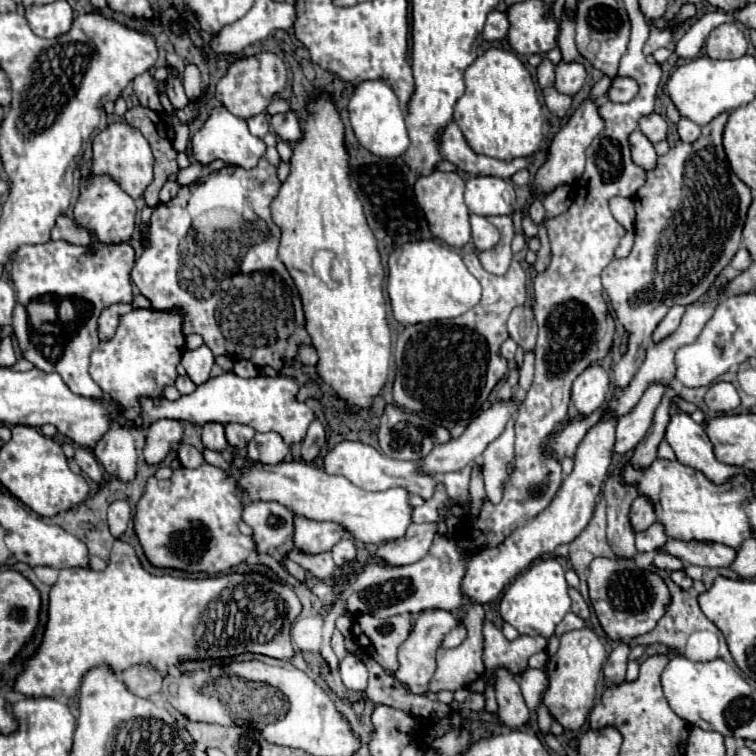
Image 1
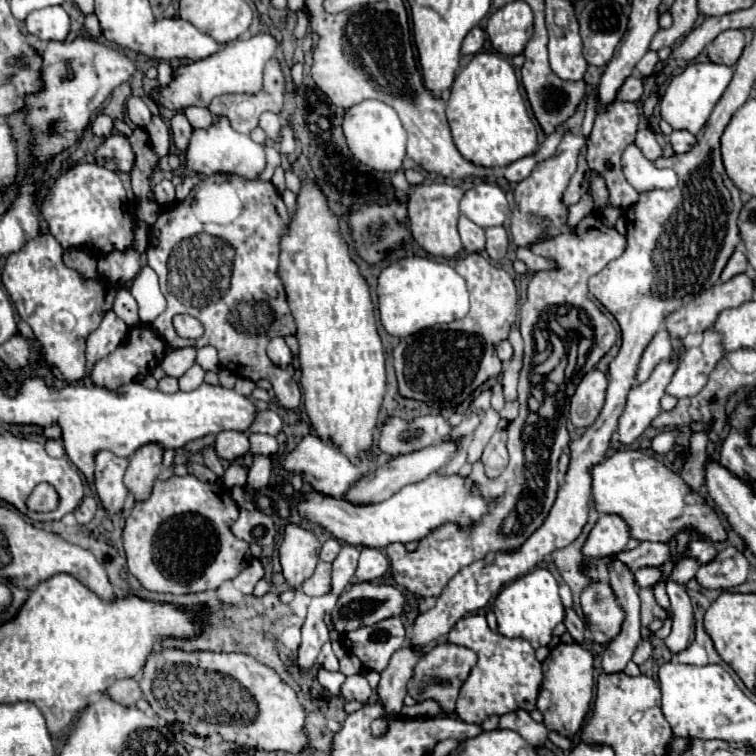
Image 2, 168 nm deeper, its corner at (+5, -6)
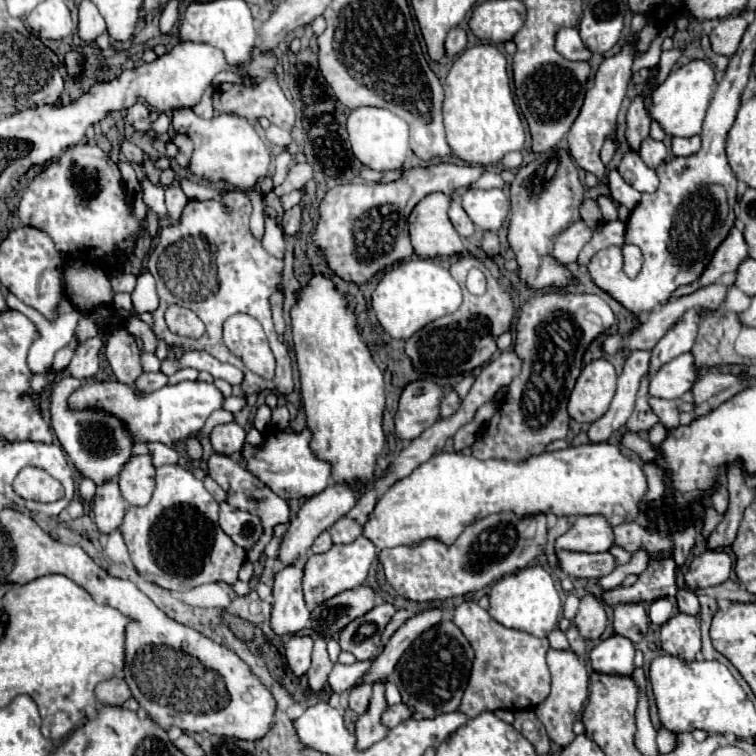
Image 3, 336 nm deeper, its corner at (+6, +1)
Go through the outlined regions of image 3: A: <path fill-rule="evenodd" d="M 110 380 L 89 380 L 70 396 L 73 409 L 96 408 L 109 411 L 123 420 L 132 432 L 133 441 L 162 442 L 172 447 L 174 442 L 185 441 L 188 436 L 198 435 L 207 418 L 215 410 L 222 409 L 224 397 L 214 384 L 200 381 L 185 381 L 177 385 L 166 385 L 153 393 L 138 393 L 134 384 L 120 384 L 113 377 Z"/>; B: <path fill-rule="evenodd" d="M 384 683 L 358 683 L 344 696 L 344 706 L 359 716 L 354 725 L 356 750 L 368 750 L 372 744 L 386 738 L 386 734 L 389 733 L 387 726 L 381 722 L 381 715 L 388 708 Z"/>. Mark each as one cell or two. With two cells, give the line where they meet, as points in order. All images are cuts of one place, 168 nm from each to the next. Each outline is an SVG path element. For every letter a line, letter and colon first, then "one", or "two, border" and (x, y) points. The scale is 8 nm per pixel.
A: one
B: two, border (372, 684), (369, 703), (360, 717)

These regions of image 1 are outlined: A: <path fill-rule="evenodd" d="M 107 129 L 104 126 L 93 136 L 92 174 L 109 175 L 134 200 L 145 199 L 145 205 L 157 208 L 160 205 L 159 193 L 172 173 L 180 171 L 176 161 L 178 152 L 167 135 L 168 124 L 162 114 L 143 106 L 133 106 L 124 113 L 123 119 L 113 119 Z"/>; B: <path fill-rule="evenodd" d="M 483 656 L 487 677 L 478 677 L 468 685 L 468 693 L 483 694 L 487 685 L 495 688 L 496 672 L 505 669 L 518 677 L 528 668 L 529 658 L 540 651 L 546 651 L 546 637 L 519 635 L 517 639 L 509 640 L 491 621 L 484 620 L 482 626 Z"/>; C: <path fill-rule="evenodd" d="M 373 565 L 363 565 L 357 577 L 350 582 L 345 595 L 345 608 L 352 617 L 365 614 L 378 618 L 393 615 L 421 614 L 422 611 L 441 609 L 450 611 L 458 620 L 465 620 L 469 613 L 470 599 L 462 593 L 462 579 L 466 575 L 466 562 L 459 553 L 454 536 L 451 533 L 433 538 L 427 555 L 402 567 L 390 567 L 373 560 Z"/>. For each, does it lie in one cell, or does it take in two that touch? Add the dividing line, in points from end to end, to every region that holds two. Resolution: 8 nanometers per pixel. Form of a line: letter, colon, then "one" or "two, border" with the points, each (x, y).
A: two, border (122, 119), (141, 133), (152, 153), (153, 177), (142, 193), (142, 196)
B: one
C: one

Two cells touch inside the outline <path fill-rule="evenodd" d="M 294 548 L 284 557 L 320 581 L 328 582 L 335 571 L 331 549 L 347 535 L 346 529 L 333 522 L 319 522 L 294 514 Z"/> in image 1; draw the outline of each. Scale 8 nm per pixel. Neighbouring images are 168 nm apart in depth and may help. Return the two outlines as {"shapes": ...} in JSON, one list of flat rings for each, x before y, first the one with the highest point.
{"shapes":[[[294,514,294,549,309,555,330,552,347,535,346,529,333,522,319,522]],[[293,548,284,557,300,565,307,574,313,575,313,577,316,577,320,581,328,582,332,575,331,573,336,568,331,552,309,555,306,552,300,552]]]}

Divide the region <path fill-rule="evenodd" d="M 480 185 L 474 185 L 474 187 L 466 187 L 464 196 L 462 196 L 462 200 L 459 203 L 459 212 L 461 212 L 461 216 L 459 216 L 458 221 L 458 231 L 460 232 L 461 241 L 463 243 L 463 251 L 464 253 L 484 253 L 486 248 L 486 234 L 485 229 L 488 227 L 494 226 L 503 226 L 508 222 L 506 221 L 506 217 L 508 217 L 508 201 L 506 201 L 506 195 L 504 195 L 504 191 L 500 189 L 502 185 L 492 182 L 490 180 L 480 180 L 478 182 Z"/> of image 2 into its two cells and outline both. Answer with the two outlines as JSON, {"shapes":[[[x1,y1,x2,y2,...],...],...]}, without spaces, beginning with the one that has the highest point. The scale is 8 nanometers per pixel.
{"shapes":[[[480,180,474,183,480,183,480,185,474,185,470,189,466,187,464,196,462,196,459,203,459,212,468,217,473,223,476,223,476,225,483,227,484,230,488,227,506,225,508,222,504,221,508,217,508,201,506,201,504,191,500,189,502,185,490,180]],[[461,214,458,221,458,231,463,243,464,253,484,253,486,248,486,234,483,227,476,225]]]}

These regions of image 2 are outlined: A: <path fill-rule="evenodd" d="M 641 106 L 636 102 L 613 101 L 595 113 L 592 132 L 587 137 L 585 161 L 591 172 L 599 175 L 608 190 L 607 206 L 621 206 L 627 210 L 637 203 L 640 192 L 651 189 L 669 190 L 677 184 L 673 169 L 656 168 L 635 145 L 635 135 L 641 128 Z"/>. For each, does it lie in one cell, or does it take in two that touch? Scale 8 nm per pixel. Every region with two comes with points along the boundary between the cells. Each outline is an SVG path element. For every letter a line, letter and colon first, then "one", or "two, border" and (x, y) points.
A: two, border (634, 144), (630, 143), (623, 149), (620, 163), (625, 178), (639, 192)

